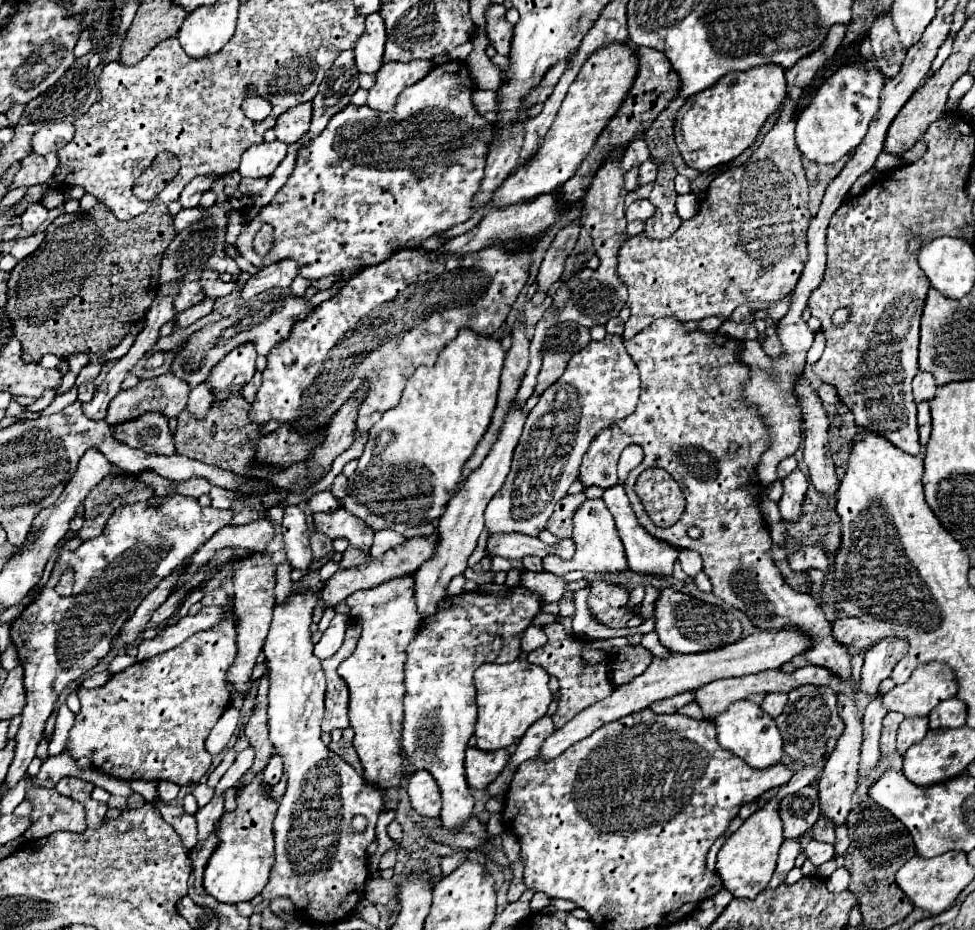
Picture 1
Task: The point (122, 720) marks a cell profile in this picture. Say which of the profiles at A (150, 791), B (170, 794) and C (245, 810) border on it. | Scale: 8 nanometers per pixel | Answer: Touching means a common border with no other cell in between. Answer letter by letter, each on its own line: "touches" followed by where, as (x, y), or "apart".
A: touches (145, 780)
B: touches (170, 781)
C: apart

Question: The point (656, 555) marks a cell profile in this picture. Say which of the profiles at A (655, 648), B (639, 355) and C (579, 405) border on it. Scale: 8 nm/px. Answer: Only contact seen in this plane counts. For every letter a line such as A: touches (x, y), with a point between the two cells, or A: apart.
A: apart
B: touches (642, 525)
C: apart

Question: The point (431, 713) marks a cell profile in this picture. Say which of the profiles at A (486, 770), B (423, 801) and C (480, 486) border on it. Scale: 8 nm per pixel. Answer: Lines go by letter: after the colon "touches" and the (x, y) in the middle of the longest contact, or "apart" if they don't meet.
A: touches (464, 769)
B: touches (436, 783)
C: touches (436, 609)

